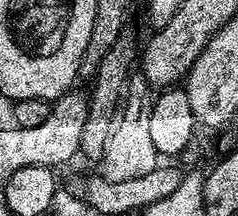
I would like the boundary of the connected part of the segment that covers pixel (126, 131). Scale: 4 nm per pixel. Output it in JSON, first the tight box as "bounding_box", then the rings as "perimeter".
{"bounding_box":[100,74,160,182],"perimeter":[[[140,74],[131,75],[120,115],[117,117],[102,155],[100,175],[108,182],[123,182],[131,181],[132,178],[144,178],[144,174],[151,173],[159,166],[160,157],[156,150],[156,142],[152,142],[151,137],[154,97],[155,93],[143,76]]]}

